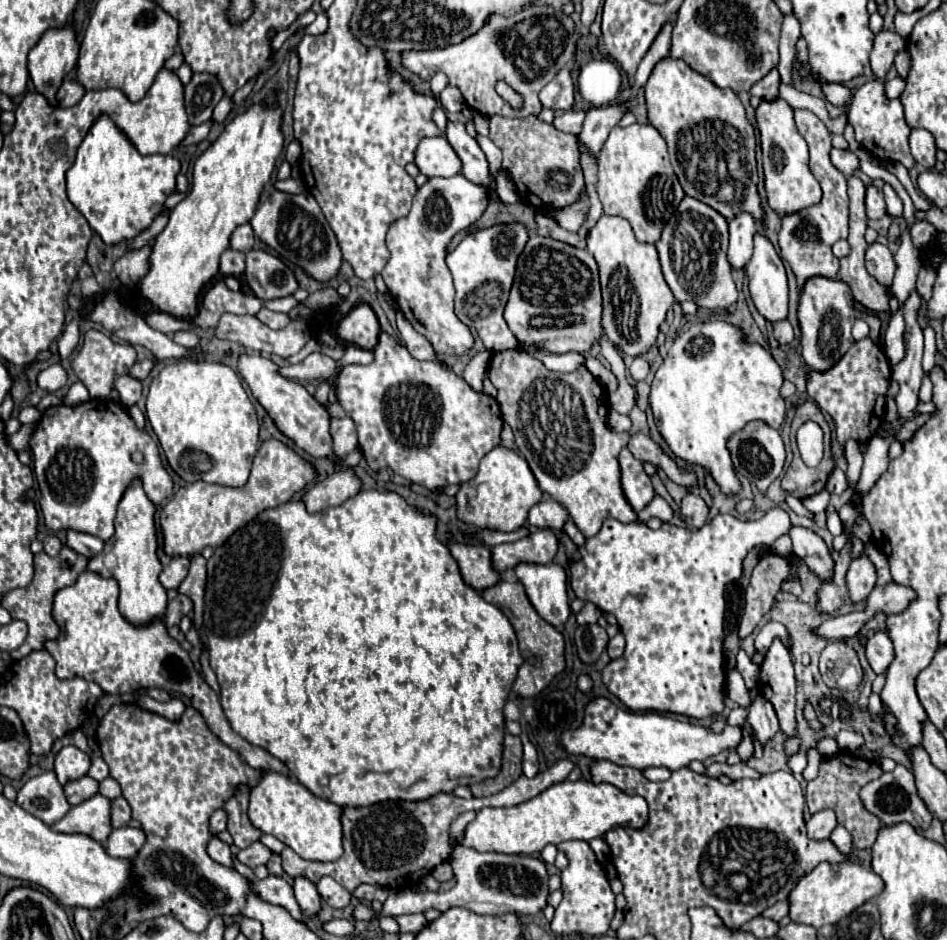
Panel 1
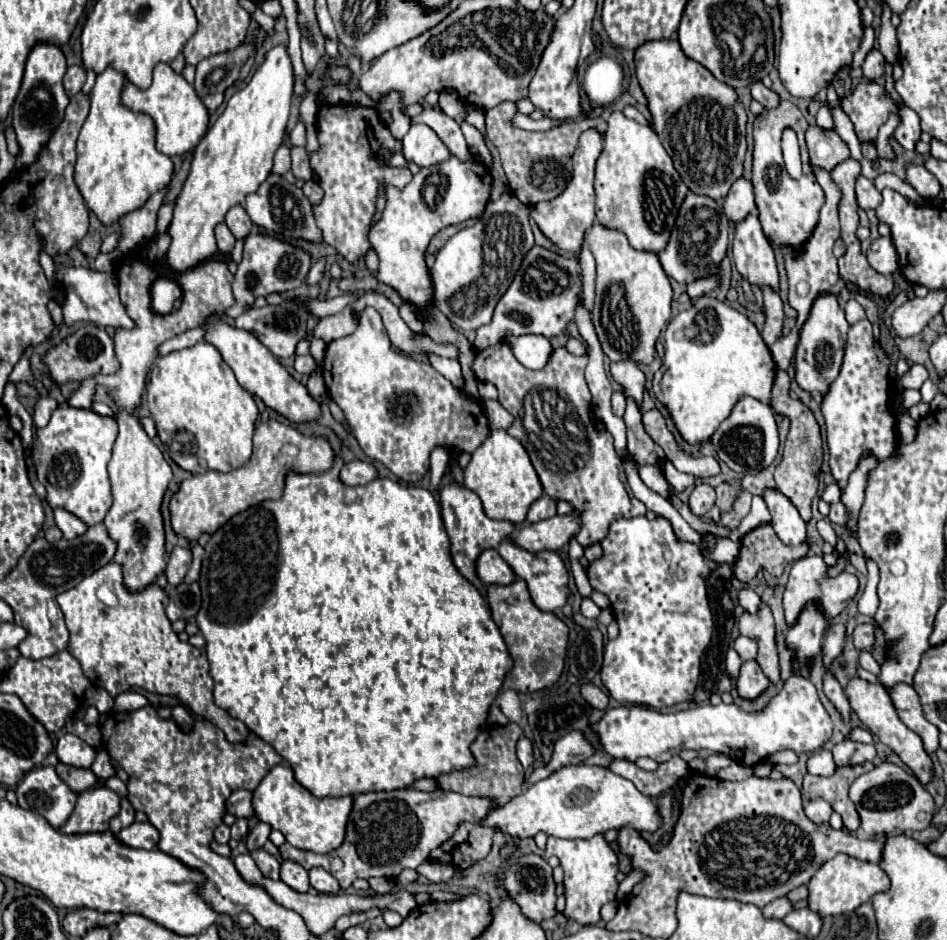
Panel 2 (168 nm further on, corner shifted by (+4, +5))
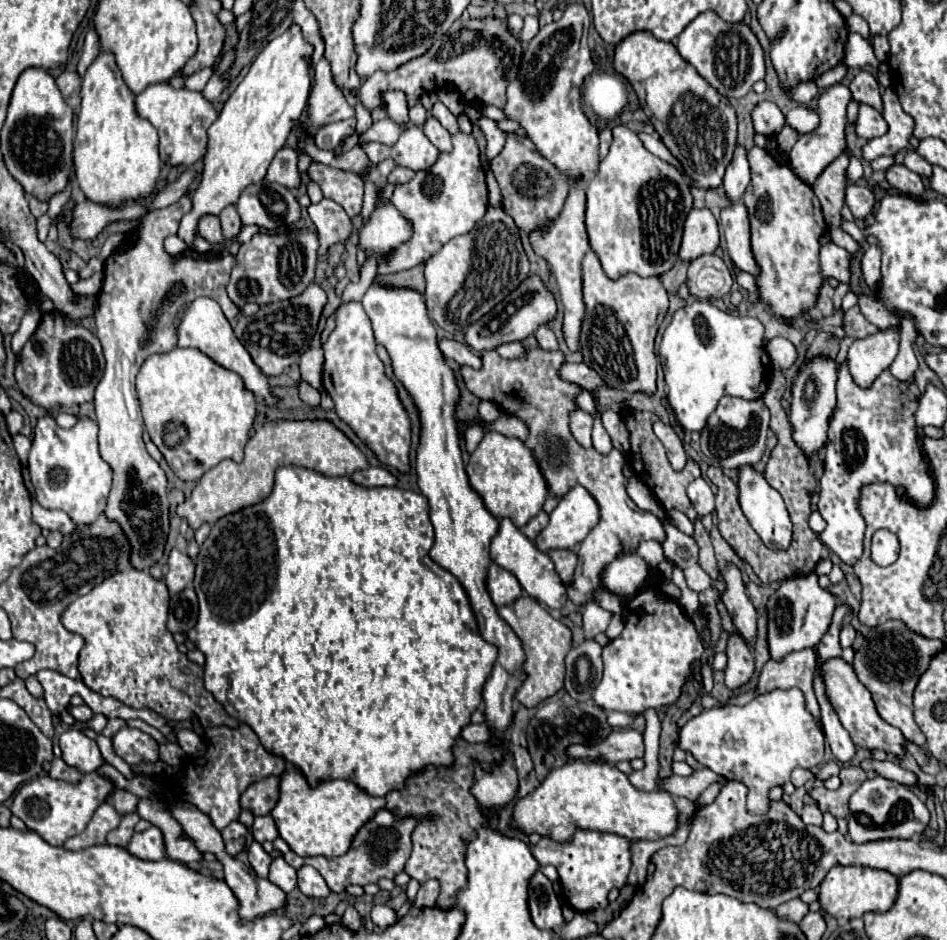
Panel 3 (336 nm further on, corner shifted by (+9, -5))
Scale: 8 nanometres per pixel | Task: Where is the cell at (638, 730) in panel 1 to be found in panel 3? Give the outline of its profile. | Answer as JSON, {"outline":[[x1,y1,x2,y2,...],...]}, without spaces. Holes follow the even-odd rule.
{"outline":[[789,688,755,696,755,700,743,708,715,706,703,710,679,730,677,746,691,752,697,762,711,768,715,774,747,784,747,810,765,814,769,808,767,792,773,786,785,784,793,768,817,766,823,760,825,738,811,712,807,712,803,692,799,692,799,688]]}

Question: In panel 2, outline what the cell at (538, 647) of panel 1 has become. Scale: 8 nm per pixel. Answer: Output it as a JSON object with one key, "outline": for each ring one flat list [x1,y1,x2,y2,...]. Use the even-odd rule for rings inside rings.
{"outline":[[520,578,508,586,488,586,488,604,514,662,504,678,501,691,512,688,516,692,536,692,552,686,564,670,568,626,556,614,538,610,528,594,526,582]]}

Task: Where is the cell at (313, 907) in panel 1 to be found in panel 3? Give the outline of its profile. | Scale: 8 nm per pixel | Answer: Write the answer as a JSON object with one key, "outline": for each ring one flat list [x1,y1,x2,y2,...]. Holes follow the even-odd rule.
{"outline":[[277,856,271,864,269,880,273,884,277,884,283,892,291,892,297,888,297,870,293,866,289,866,281,856]]}

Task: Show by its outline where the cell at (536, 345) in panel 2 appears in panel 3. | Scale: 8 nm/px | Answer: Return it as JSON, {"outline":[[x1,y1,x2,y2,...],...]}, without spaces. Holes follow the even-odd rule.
{"outline":[[511,342,511,344,501,344,497,348,497,352,503,356,503,358,523,358,525,356,525,348,521,342]]}

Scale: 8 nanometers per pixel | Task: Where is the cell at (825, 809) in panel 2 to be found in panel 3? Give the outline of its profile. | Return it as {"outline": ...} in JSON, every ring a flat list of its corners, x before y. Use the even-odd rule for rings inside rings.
{"outline":[[809,804,809,806,805,806,803,812,801,812,801,820,803,820,805,824,821,826,821,824,823,824,823,814,821,814,821,810,817,808,817,804]]}

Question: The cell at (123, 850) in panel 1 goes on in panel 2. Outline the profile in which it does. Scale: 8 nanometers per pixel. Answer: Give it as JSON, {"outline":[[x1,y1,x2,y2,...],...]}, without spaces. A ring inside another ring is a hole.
{"outline":[[134,822,132,826,124,828,118,834,118,840,124,842,126,846,132,846,132,848,154,850,154,848,158,848,160,834,158,834,158,830,150,822,142,822,142,824,140,822]]}

